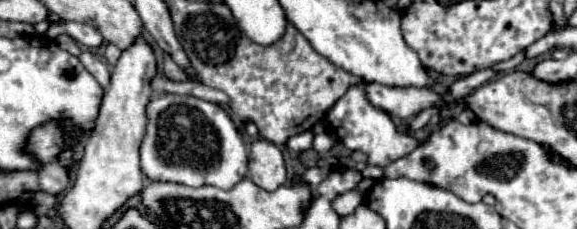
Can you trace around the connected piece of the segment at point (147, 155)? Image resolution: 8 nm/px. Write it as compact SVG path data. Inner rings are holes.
M160 94L146 106L146 134L140 146L140 168L150 180L184 186L216 186L230 190L246 176L246 142L232 116L218 104L194 96ZM168 108L168 128L166 128Z

